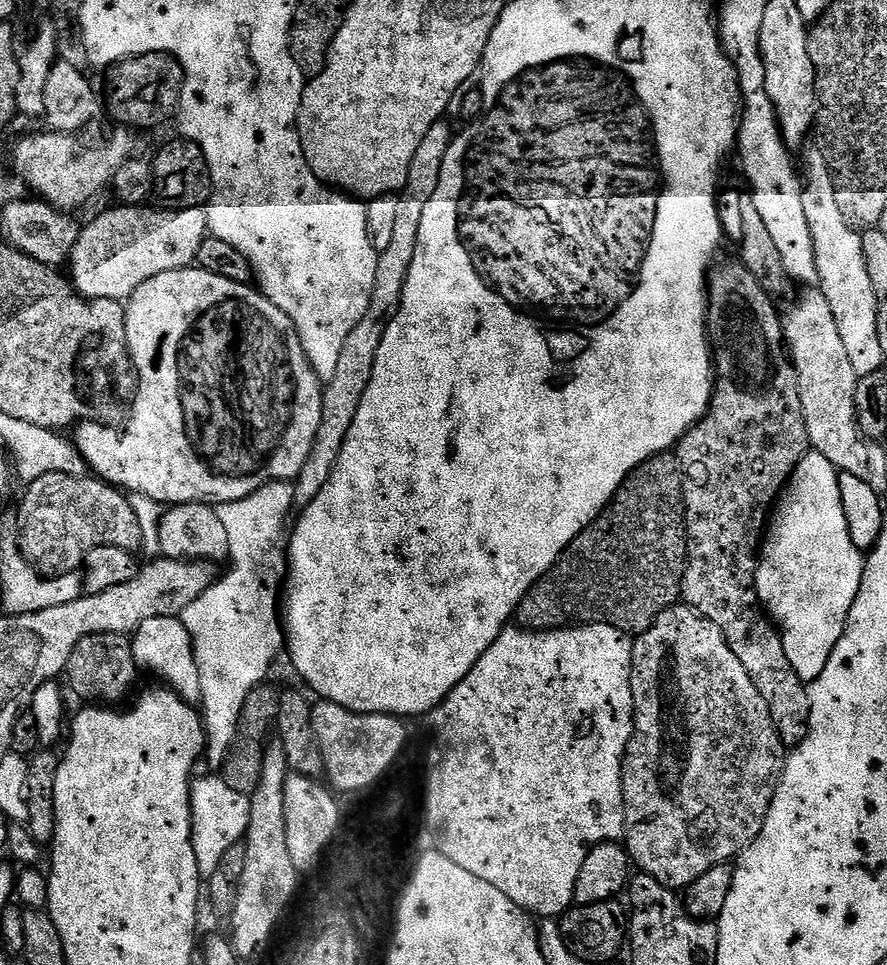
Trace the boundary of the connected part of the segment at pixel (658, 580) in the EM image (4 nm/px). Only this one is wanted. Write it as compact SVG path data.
M661 452L659 456L652 456L625 480L624 485L616 491L612 503L600 513L598 519L592 523L592 527L579 532L574 542L564 551L563 556L556 561L556 565L525 594L522 602L516 607L515 623L533 632L554 632L557 628L575 628L582 624L609 624L627 632L633 638L650 630L650 626L654 626L654 622L667 608L677 607L682 600L684 572L688 569L688 519L684 516L684 510L684 471L680 465L679 455Z

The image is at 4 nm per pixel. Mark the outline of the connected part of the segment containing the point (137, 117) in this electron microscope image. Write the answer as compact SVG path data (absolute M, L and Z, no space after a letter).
M151 52L121 60L119 64L107 69L108 81L102 88L102 100L120 126L129 129L156 128L159 124L169 123L170 117L179 109L184 85L184 71L180 61L164 52Z

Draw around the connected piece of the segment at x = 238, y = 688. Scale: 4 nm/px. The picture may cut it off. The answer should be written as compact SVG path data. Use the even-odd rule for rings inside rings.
M279 480L259 488L254 494L219 505L222 526L230 534L230 557L236 560L232 573L225 580L217 579L212 587L203 592L190 606L186 606L183 622L192 639L194 658L198 662L198 674L202 682L202 715L206 737L206 764L216 770L223 769L236 735L240 729L240 715L246 698L254 689L261 687L279 652L286 648L286 628L282 623L282 589L288 575L288 548L286 533L290 528L288 515L297 507L296 490L289 481Z

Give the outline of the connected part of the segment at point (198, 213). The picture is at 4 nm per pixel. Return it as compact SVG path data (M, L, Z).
M112 206L109 212L96 216L80 229L80 237L70 257L72 272L70 284L85 300L119 300L127 302L150 278L166 274L170 270L191 268L196 264L196 255L208 235L208 213L204 208L177 208L165 210L163 207L149 206Z

